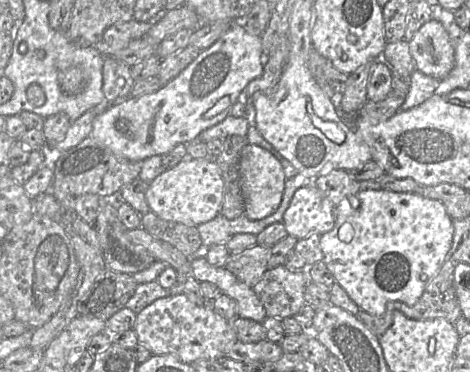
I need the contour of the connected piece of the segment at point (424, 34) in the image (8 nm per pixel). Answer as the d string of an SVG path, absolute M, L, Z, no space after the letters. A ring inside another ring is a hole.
M431 19L408 42L416 69L436 79L445 78L454 66L454 48L443 25Z

